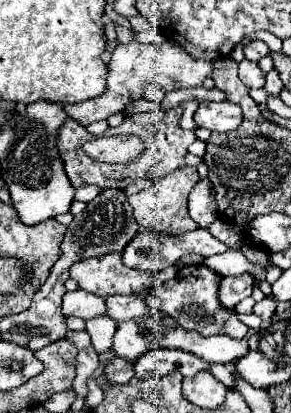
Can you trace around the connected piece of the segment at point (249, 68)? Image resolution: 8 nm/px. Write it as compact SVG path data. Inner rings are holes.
M243 59L238 65L238 76L245 85L249 85L251 89L259 89L265 85L265 79L263 79L263 73L259 69L257 63L251 63L247 59Z

